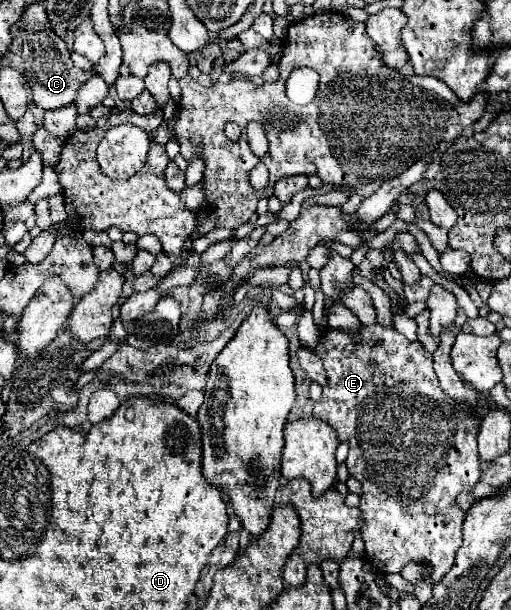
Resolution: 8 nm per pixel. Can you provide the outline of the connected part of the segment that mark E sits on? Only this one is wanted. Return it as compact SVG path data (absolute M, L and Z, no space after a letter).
M372 324L372 326L362 326L362 330L358 334L350 334L350 332L336 332L334 328L324 330L324 334L320 336L318 346L314 348L314 354L322 360L326 376L328 376L328 384L322 388L322 398L318 402L314 402L314 418L322 418L326 424L330 424L336 432L338 432L338 440L340 442L348 442L350 452L348 452L348 472L350 476L358 478L362 484L362 500L360 500L360 512L362 512L362 538L366 544L366 560L370 560L370 564L376 568L378 574L390 574L390 572L400 572L404 568L404 564L408 562L424 562L432 568L432 580L438 582L446 576L446 572L452 568L454 564L454 556L458 552L458 548L462 546L462 522L464 522L464 512L456 506L456 496L460 492L468 492L472 490L472 484L476 484L480 480L480 460L478 460L478 452L476 452L476 436L480 432L480 424L482 418L486 416L484 412L480 416L468 416L468 412L464 412L464 408L460 408L460 418L456 414L456 408L450 408L448 404L452 404L452 400L442 392L438 380L436 380L436 372L432 368L432 354L424 352L424 348L420 348L420 342L410 342L404 334L396 332L394 326L382 326L382 324Z

